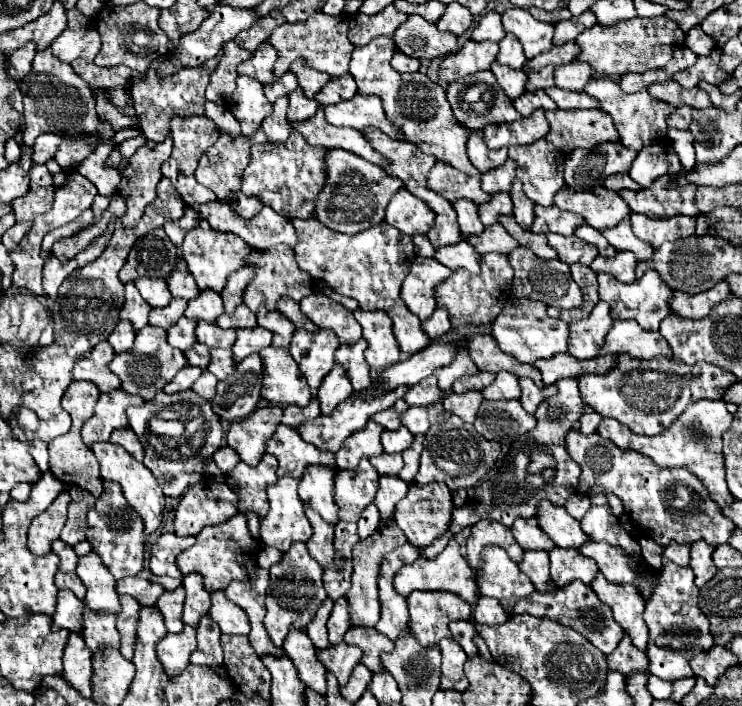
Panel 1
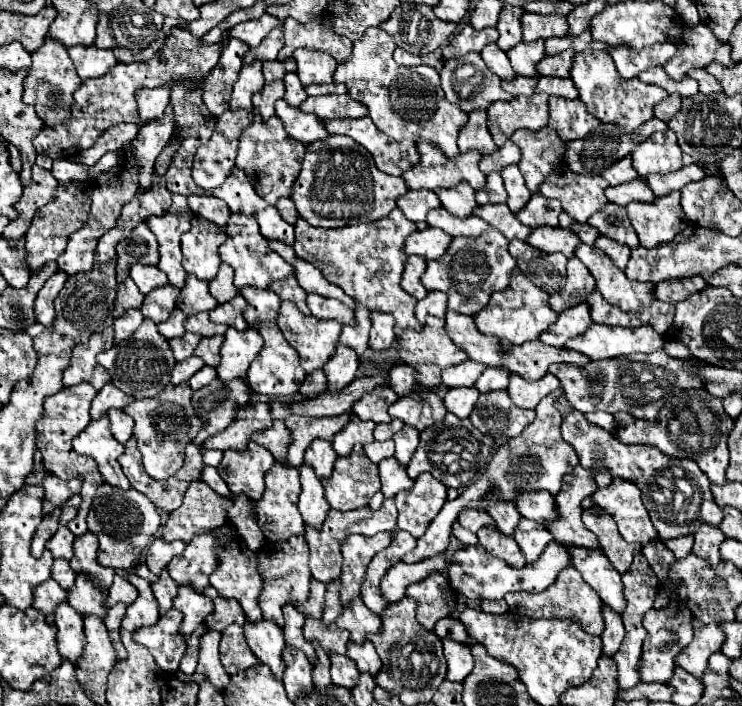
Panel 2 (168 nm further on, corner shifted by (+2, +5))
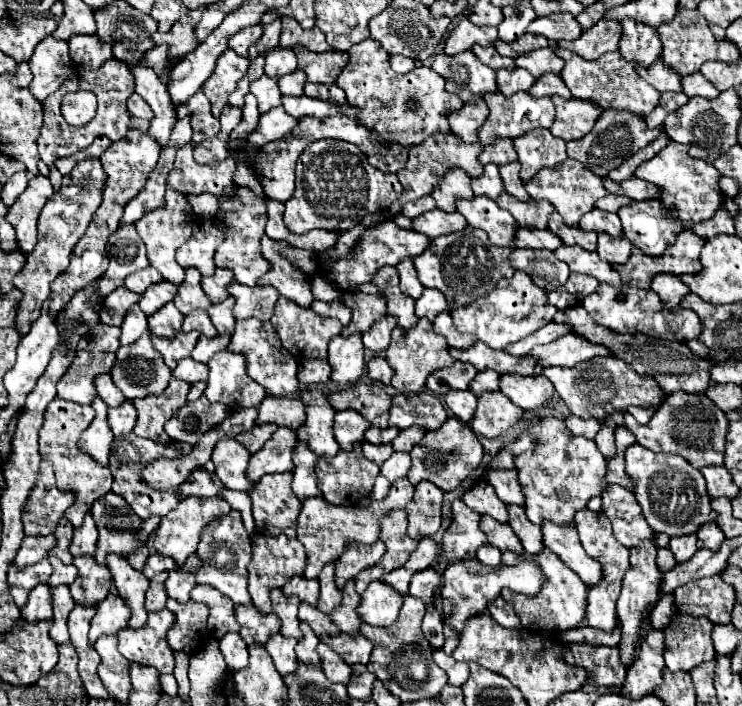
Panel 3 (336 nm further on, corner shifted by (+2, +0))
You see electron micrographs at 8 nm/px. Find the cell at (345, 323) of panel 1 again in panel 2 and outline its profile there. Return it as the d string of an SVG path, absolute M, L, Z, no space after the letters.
M308 293L306 303L308 303L312 315L318 319L334 319L342 325L354 325L354 311L350 307L346 307L344 303L340 303L338 299L328 299L322 295Z

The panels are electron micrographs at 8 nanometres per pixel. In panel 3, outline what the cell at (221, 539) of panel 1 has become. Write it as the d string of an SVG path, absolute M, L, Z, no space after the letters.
M192 554L182 568L172 570L170 578L166 580L166 594L168 594L168 598L174 598L178 602L190 600L190 592L196 586L194 578L196 578L196 572L198 572L200 566L202 566L200 558L196 554Z

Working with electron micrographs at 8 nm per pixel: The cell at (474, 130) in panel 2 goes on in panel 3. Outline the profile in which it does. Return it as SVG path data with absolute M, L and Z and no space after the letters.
M474 98L470 102L464 102L462 110L454 110L454 114L450 114L450 128L464 142L476 142L478 128L486 118L488 118L486 102L482 98Z

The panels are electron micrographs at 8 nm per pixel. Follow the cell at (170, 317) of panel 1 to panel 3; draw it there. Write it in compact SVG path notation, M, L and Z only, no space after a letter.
M158 282L154 286L150 286L150 290L146 290L140 298L140 308L146 316L154 314L156 310L160 310L164 304L168 304L176 294L176 286L172 282Z

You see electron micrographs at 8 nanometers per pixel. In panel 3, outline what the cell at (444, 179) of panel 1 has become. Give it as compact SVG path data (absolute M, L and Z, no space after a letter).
M450 130L450 134L434 134L434 138L428 138L426 142L422 142L418 146L410 146L408 148L408 162L398 172L398 178L400 178L400 184L402 184L404 192L402 192L402 198L398 198L398 202L392 202L388 214L390 216L396 216L396 214L400 214L400 210L402 210L402 206L406 202L418 200L418 198L430 194L438 186L438 182L442 180L444 172L450 170L450 168L454 168L454 166L464 168L472 178L480 176L482 174L482 168L484 168L478 162L480 150L482 150L482 144L480 142L472 142L472 144L462 142L462 138L458 138L452 130Z

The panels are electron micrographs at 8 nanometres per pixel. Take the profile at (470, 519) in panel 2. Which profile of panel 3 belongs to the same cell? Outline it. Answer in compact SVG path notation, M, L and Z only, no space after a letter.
M462 500L452 502L452 524L442 538L442 556L446 562L474 558L476 550L486 544L486 534L480 530L480 516Z

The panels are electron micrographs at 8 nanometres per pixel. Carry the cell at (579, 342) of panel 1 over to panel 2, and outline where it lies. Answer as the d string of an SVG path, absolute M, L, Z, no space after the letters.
M578 303L570 309L566 309L564 313L560 313L558 321L546 333L540 335L540 341L548 343L548 345L564 347L564 343L570 337L582 335L592 323L594 321L590 317L590 305L588 303Z

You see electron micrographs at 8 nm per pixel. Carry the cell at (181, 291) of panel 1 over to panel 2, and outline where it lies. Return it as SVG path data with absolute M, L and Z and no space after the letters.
M172 195L172 207L162 217L148 217L146 223L154 231L160 243L160 263L158 269L168 275L170 285L182 289L186 283L186 271L182 269L180 235L190 229L194 213L188 207L184 195Z

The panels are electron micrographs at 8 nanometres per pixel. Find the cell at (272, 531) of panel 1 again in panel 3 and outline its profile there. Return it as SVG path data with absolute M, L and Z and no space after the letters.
M290 472L266 474L250 492L258 534L286 534L288 538L296 538L296 518L302 502L292 492L290 482Z

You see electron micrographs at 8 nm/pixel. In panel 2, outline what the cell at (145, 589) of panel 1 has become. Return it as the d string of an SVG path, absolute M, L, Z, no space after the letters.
M114 575L114 581L112 581L112 587L108 589L108 599L106 599L106 607L112 607L116 605L118 601L130 605L134 599L138 597L138 589L134 589L134 585L120 577L120 575Z

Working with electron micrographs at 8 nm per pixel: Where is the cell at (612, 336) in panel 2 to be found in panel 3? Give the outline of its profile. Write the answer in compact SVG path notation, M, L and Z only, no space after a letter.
M566 334L546 346L536 346L530 354L534 354L534 358L542 358L542 362L538 362L534 374L542 374L542 370L546 366L576 366L578 362L590 360L594 356L608 356L610 350L604 348L602 344L594 344L590 340L586 340L584 336L578 334Z

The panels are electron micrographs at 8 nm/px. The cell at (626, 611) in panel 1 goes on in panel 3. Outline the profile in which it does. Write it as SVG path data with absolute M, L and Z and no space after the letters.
M542 522L544 546L548 546L558 558L574 570L584 584L598 584L602 580L602 566L590 558L578 538L576 526L562 526L556 522Z

